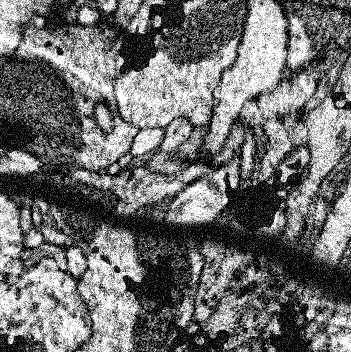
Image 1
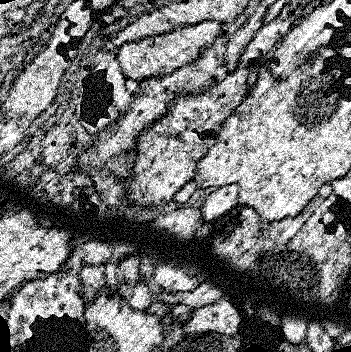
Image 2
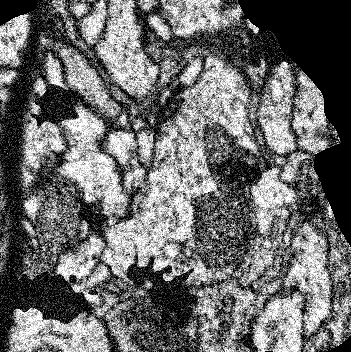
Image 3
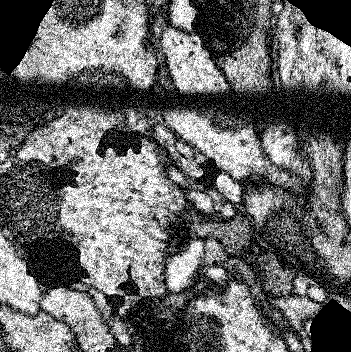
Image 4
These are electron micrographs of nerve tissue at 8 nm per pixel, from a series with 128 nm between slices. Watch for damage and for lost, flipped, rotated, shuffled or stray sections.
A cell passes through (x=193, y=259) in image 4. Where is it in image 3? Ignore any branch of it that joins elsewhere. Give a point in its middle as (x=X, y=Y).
(x=190, y=73)

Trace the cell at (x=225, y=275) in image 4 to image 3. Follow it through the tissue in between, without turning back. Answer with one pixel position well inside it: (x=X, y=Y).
(x=154, y=23)

